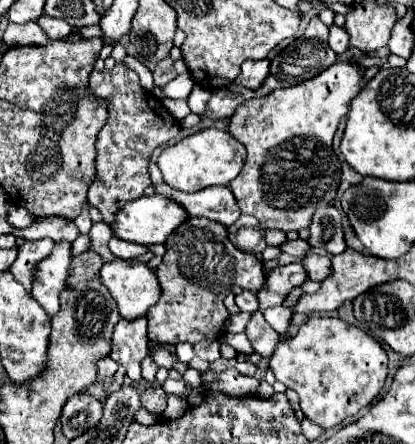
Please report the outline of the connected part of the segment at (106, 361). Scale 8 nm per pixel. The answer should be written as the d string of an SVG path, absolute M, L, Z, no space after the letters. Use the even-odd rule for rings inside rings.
M105 356L105 358L101 358L101 360L97 362L97 378L99 378L99 380L103 380L103 378L113 378L115 370L117 370L117 362L111 360L109 356Z

